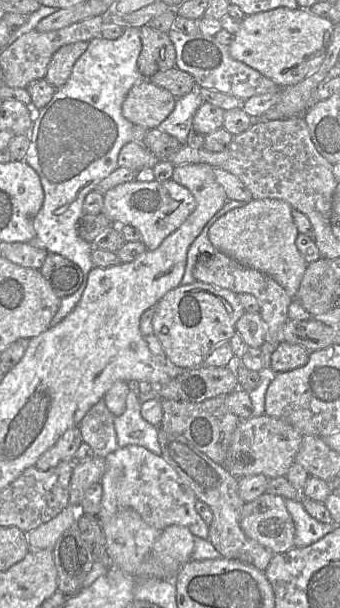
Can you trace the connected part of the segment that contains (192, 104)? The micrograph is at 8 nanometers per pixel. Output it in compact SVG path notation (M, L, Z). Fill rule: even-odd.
M197 89L176 99L173 111L157 128L175 137L182 145L186 145L193 117L203 102Z

